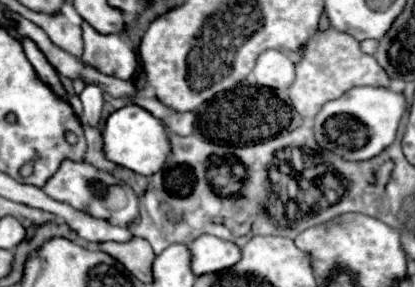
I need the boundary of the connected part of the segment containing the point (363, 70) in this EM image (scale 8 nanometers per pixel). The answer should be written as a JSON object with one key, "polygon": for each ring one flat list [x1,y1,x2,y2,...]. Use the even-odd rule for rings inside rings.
{"polygon":[[329,28,327,32,317,32,307,46,303,46,303,58,295,66,297,78,289,88,289,98,293,108,303,116,303,120,313,120,325,102,337,100,347,90,355,86,389,86,385,70,375,62,373,56,361,52,359,42,349,34]]}

